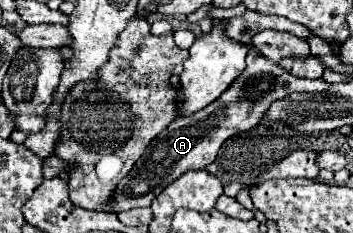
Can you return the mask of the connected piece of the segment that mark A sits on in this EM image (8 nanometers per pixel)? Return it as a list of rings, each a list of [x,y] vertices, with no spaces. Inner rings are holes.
[[[255,48],[249,50],[247,54],[247,68],[243,74],[215,100],[211,102],[205,110],[199,110],[187,118],[175,118],[167,130],[163,130],[145,150],[145,154],[135,162],[131,174],[127,174],[117,190],[113,200],[109,202],[111,210],[131,210],[131,208],[141,208],[141,206],[151,206],[155,196],[169,186],[173,180],[183,176],[189,170],[199,170],[209,166],[221,144],[235,136],[237,132],[251,130],[253,126],[259,124],[263,118],[263,110],[267,110],[275,100],[285,98],[291,92],[323,92],[329,90],[331,84],[325,82],[323,78],[319,80],[301,80],[297,76],[287,74],[277,62],[271,62],[269,58],[263,58]]]

